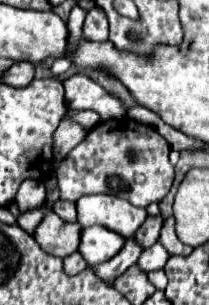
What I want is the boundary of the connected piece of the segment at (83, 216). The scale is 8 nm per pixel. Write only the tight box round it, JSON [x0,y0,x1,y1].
[77,194,145,238]

